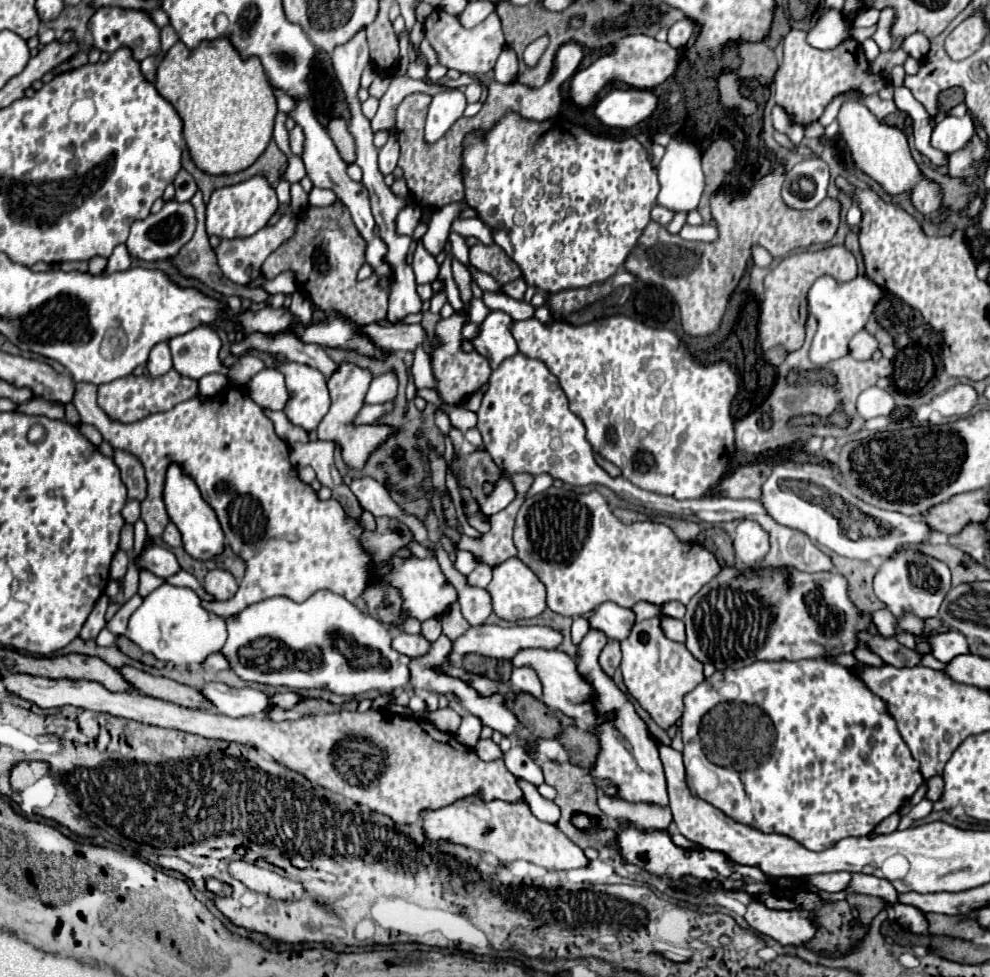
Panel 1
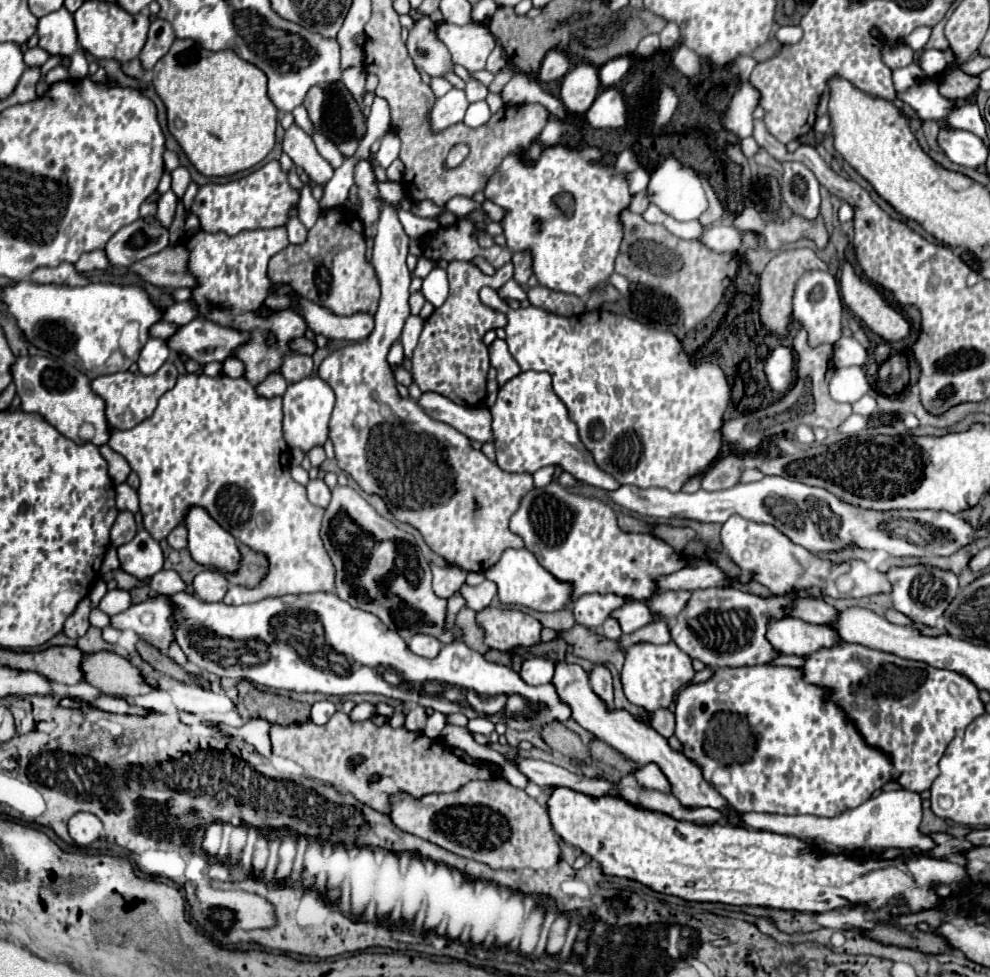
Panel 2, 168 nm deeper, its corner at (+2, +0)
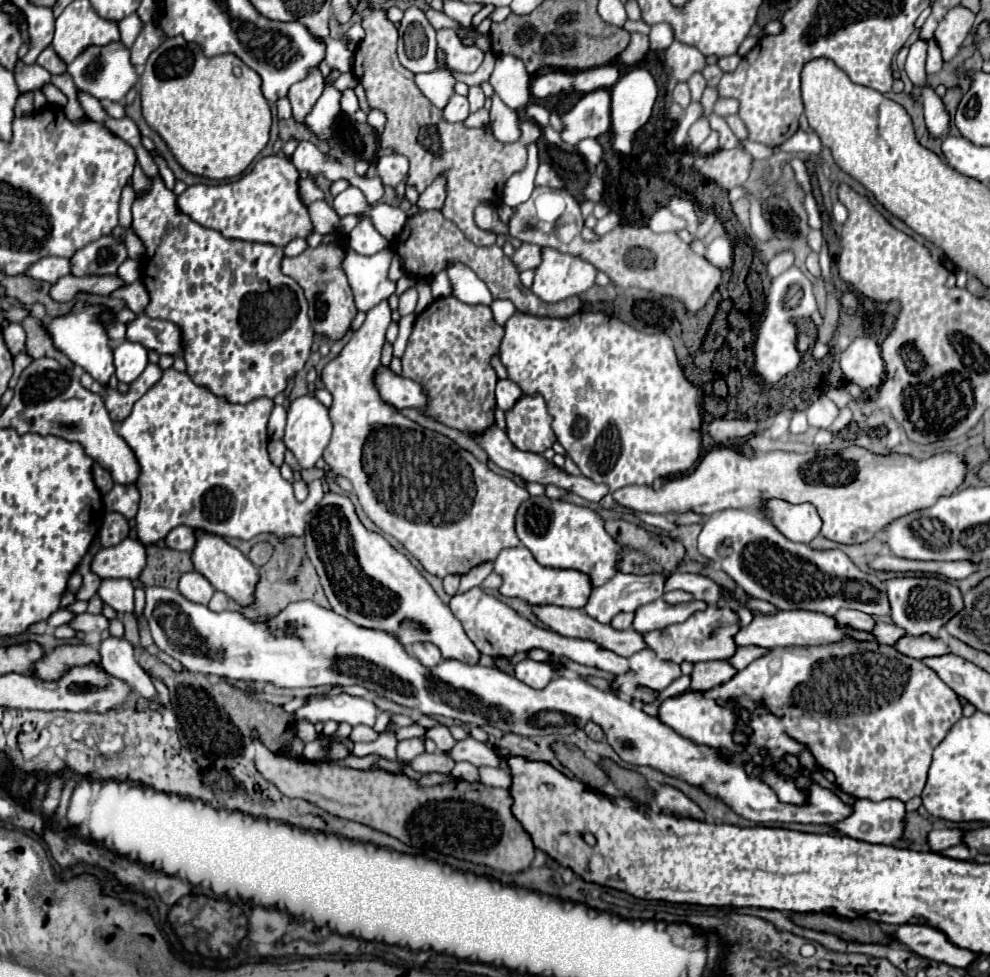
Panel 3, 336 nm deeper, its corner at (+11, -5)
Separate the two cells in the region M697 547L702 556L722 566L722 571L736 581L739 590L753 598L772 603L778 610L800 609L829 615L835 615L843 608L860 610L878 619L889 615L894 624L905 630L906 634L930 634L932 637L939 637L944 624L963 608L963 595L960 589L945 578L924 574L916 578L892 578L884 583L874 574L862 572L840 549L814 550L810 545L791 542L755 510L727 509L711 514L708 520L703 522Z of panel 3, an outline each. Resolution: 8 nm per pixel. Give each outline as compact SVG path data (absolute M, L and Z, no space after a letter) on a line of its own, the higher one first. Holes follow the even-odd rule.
M727 509L703 522L698 551L720 564L739 590L768 601L778 610L808 610L835 615L843 608L860 610L875 618L891 614L886 585L874 574L862 572L840 549L814 550L791 542L755 510Z
M940 576L897 577L885 581L894 624L906 634L939 637L944 624L963 608L963 595L954 583Z

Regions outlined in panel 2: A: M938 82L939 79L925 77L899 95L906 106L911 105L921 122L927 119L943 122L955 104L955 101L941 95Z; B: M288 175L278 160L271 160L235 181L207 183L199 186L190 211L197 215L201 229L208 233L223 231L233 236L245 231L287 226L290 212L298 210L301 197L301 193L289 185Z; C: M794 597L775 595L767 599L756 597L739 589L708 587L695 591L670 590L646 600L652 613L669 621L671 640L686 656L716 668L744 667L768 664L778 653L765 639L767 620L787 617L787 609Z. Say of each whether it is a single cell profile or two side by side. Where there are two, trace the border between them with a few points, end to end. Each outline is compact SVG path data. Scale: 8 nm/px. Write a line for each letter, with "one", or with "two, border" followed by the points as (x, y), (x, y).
A: one
B: one
C: two, border (692, 592), (684, 606), (670, 621)

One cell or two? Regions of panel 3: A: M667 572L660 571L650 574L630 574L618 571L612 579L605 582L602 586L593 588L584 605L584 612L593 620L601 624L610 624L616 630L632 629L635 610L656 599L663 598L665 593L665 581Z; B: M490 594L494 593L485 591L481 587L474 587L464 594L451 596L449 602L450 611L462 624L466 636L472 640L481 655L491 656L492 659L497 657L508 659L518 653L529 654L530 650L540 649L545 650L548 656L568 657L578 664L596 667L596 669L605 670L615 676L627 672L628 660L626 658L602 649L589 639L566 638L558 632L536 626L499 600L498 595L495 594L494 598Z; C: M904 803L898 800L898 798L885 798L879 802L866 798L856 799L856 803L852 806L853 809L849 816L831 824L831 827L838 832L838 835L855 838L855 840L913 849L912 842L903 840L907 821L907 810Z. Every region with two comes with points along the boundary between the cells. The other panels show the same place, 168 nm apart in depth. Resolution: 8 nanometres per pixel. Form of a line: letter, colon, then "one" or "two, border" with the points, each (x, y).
A: two, border (634, 612), (620, 611), (609, 623)
B: one
C: one

